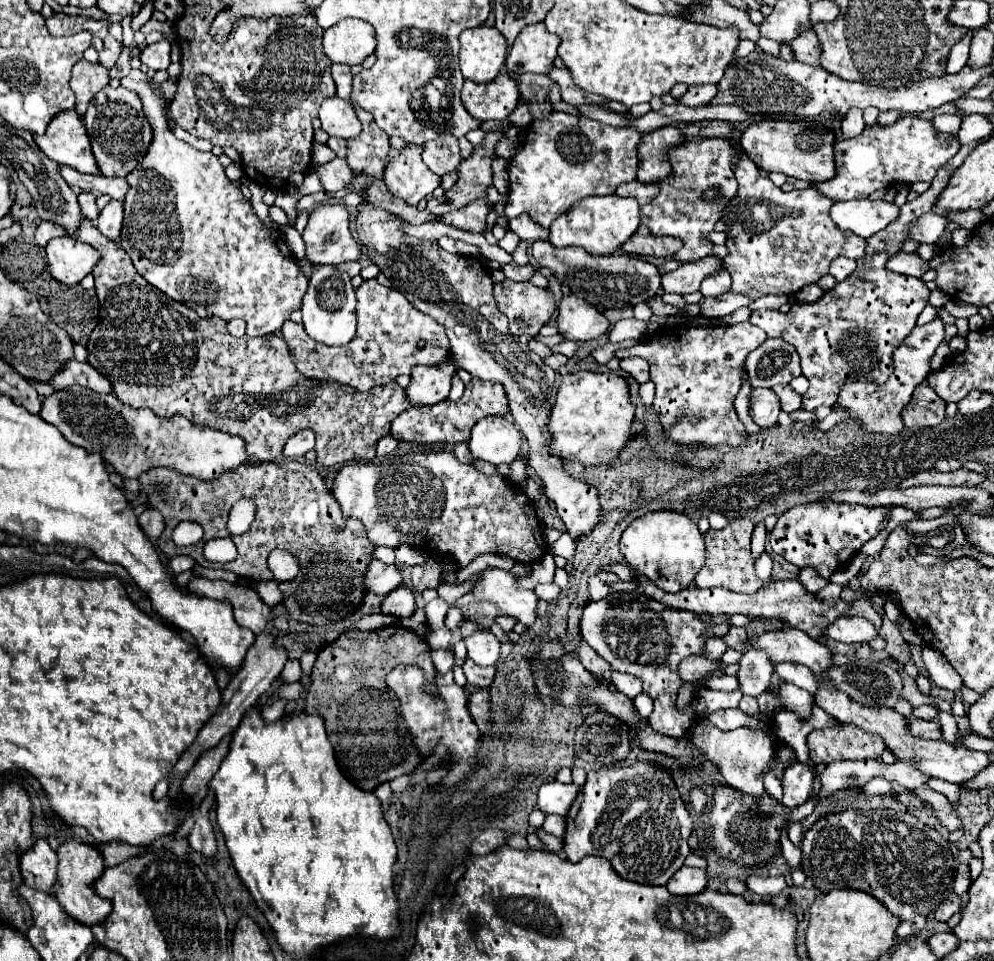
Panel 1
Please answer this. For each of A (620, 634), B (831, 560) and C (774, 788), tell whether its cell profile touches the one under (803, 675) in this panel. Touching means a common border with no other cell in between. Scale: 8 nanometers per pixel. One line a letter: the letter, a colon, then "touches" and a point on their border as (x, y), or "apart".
A: apart
B: apart
C: apart

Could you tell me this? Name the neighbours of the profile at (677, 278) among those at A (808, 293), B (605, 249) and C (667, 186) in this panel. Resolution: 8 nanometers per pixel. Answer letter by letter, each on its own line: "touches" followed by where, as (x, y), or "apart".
A: apart
B: apart
C: touches (695, 259)

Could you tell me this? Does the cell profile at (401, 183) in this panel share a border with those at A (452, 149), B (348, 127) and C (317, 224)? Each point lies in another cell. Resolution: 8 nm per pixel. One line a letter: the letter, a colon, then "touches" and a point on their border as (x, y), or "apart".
A: touches (427, 165)
B: apart
C: apart

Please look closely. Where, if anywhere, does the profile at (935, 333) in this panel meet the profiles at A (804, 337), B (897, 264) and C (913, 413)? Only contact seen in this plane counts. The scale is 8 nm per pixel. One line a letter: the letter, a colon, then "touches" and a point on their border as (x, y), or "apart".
A: touches (872, 380)
B: apart
C: touches (909, 402)

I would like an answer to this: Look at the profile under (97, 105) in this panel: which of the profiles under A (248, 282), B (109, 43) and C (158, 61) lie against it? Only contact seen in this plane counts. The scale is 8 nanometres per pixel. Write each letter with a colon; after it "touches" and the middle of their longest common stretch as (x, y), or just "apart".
A: touches (148, 121)
B: apart
C: apart

